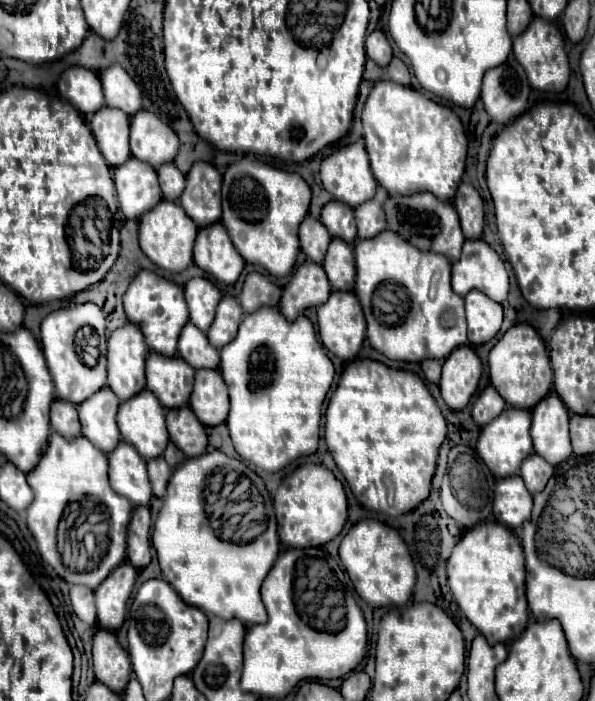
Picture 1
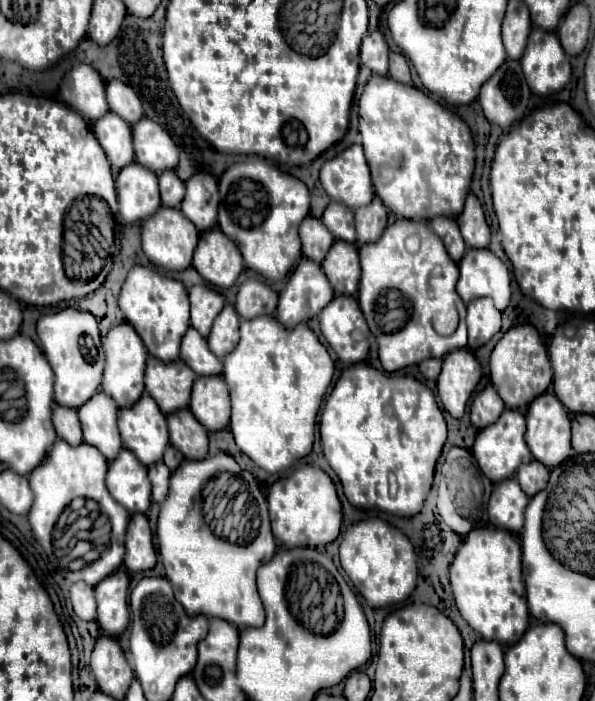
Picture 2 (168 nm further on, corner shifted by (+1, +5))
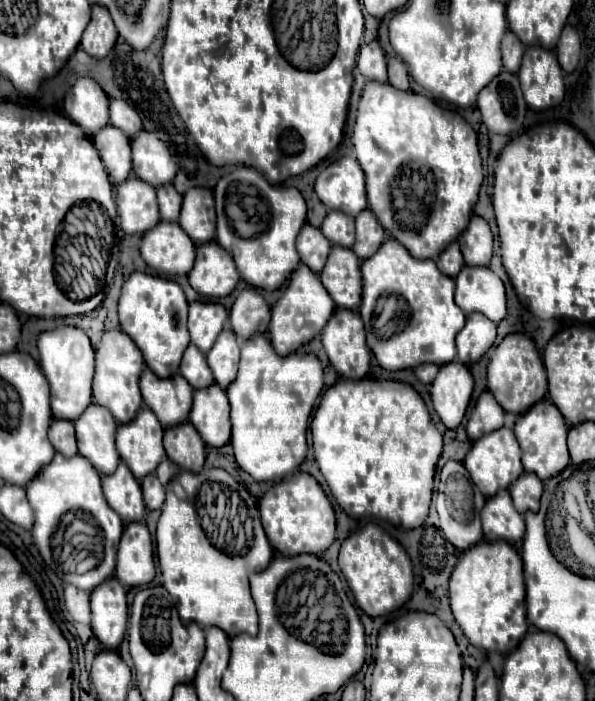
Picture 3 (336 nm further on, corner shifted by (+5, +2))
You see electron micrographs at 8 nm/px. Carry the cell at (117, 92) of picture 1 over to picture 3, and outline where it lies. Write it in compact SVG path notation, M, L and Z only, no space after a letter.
M122 98L110 100L110 124L118 126L128 138L134 138L134 134L142 130L142 120L138 112Z

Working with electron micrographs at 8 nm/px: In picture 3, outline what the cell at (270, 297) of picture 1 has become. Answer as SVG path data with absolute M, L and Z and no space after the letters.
M246 288L238 294L230 310L230 328L238 340L254 338L254 334L264 334L270 322L270 306L266 300L252 288Z

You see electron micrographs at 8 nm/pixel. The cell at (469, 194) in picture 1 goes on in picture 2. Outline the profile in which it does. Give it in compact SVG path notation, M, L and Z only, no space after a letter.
M468 193L466 205L462 213L456 217L456 223L462 231L462 237L468 247L488 247L490 243L490 229L484 219L484 211L480 201L474 193Z

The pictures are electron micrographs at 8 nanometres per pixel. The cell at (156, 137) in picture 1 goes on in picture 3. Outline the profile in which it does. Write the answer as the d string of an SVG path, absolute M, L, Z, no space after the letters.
M142 130L132 140L132 158L134 158L134 174L158 188L170 184L176 174L176 164L170 156L170 150L156 134Z

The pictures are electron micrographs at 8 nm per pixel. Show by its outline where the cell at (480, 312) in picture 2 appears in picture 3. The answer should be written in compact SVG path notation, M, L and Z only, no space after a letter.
M478 312L466 316L466 326L456 336L458 360L466 366L478 362L494 344L494 340L496 340L494 322L490 322L484 314L478 314Z

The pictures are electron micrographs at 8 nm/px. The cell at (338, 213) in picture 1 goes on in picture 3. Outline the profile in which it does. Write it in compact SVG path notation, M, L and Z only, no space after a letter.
M336 210L330 212L324 218L320 230L336 246L352 248L352 244L354 244L354 218L348 216L348 214L342 214L342 212L336 212Z

